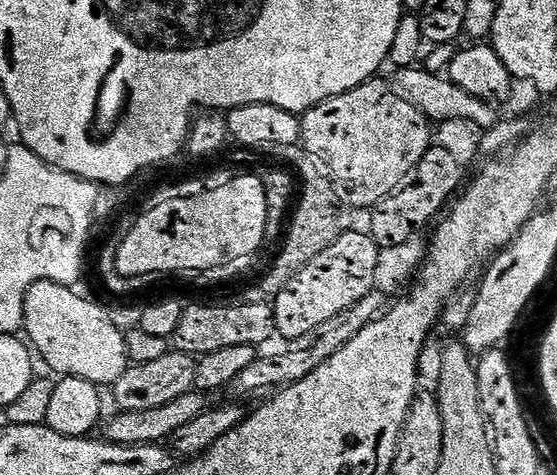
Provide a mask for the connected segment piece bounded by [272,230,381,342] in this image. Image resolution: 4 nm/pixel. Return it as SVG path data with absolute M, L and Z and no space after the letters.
M345 230L318 258L314 258L278 294L272 304L277 333L291 342L310 334L330 318L356 305L375 289L381 247L367 231Z

